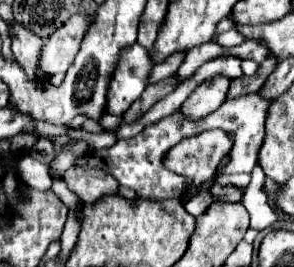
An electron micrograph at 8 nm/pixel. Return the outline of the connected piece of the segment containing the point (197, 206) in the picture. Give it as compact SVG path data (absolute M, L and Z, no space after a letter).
M205 191L205 193L199 193L199 195L191 197L191 199L187 201L185 209L187 209L193 217L199 217L199 215L201 215L201 213L205 213L205 211L207 211L207 207L209 207L211 203L215 203L215 201L217 201L217 197L215 197L215 195L211 195L211 191Z

